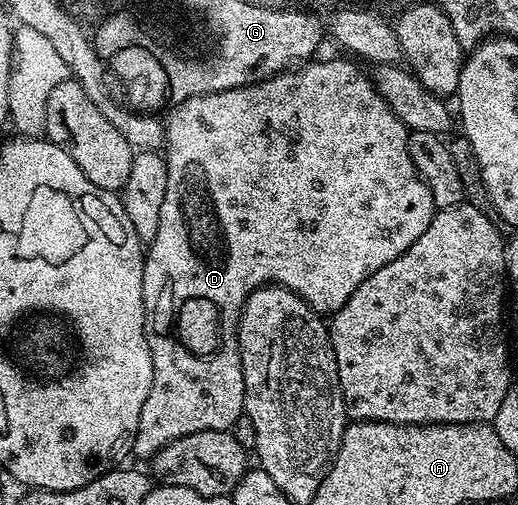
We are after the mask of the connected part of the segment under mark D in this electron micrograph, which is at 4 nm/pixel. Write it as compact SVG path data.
M315 59L313 62L303 63L293 70L280 72L268 80L259 80L257 82L243 84L240 88L229 88L223 92L209 92L203 96L190 96L177 105L178 109L171 114L170 121L168 119L165 121L164 159L166 169L168 170L168 190L164 190L164 202L160 205L160 227L156 229L156 238L148 245L144 252L144 278L142 279L142 285L144 286L144 306L146 307L146 337L148 338L148 350L152 354L152 370L154 371L152 374L152 390L148 390L148 399L144 401L144 410L140 410L140 426L136 430L136 438L134 439L133 455L135 457L139 456L143 462L149 461L161 448L168 446L168 442L176 442L176 438L184 438L188 434L200 434L204 430L220 430L221 432L225 432L233 429L237 420L244 416L246 391L244 390L242 359L238 353L238 320L242 316L242 308L246 304L247 298L250 297L256 289L268 284L276 284L288 289L290 292L294 292L309 308L313 308L314 311L319 314L339 312L344 306L344 302L348 302L348 298L352 298L354 291L356 291L369 276L376 274L376 270L380 270L380 266L388 266L388 262L400 258L400 254L404 254L404 250L408 250L408 246L412 246L412 242L416 242L416 238L420 238L420 234L424 234L424 230L428 230L428 226L432 222L436 211L434 206L434 192L428 187L426 181L423 180L412 162L407 127L402 124L400 118L389 108L389 104L385 98L379 94L373 79L371 79L367 73L365 76L365 74L353 64L353 62L355 63L353 59L350 59L351 61L317 60L318 59Z

